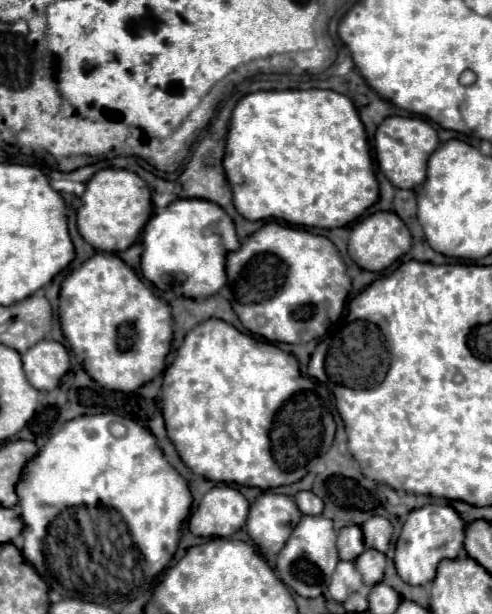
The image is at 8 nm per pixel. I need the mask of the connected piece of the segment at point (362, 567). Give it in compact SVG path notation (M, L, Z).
M364 550L358 560L354 560L358 572L362 574L362 580L366 586L374 586L382 580L384 576L384 566L386 566L386 556L378 550Z

